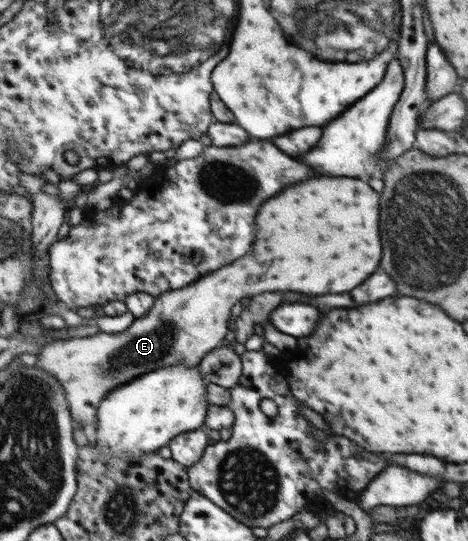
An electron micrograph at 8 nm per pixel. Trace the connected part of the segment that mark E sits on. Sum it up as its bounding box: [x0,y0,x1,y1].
[34,177,381,432]

